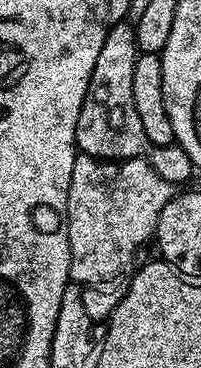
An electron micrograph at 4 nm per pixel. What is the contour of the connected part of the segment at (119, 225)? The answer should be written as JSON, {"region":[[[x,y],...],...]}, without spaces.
{"region":[[[78,153],[72,163],[72,183],[68,187],[68,247],[70,248],[70,280],[83,287],[102,283],[120,274],[134,259],[138,248],[158,232],[160,211],[176,195],[176,187],[168,179],[160,179],[152,171],[149,160],[133,157],[127,161],[104,161]]]}

